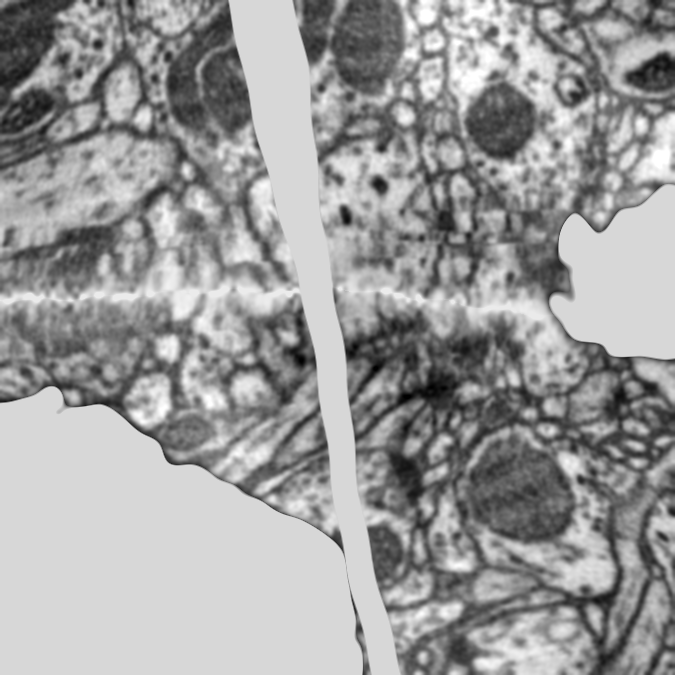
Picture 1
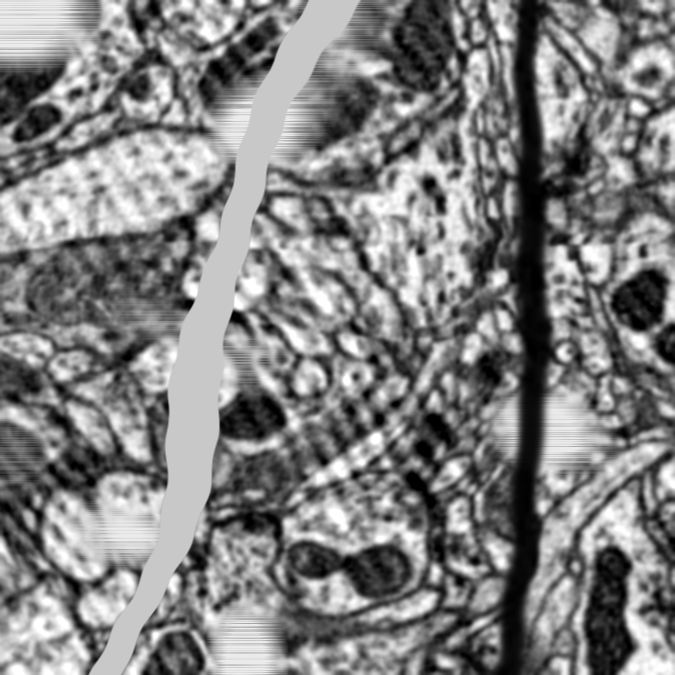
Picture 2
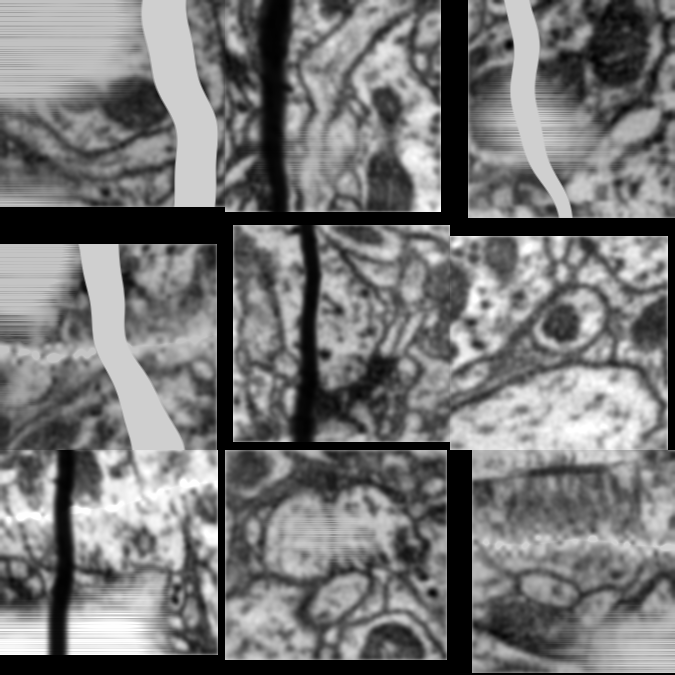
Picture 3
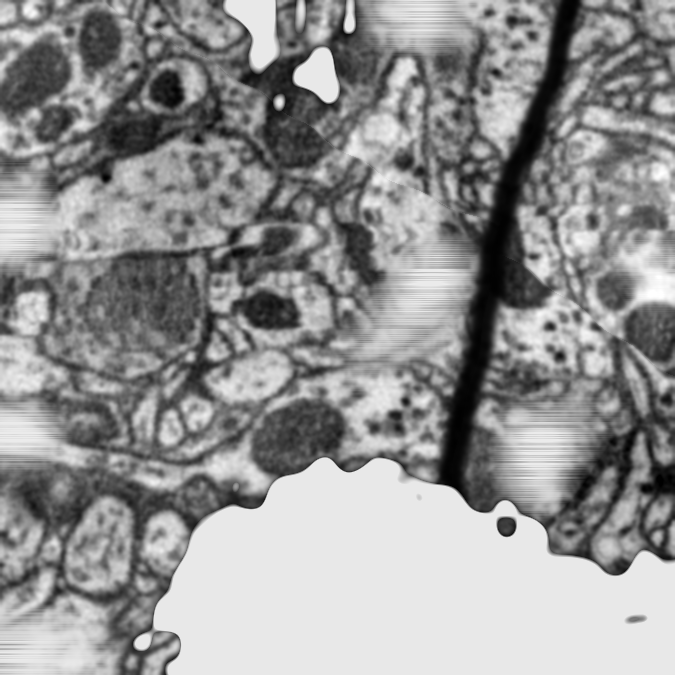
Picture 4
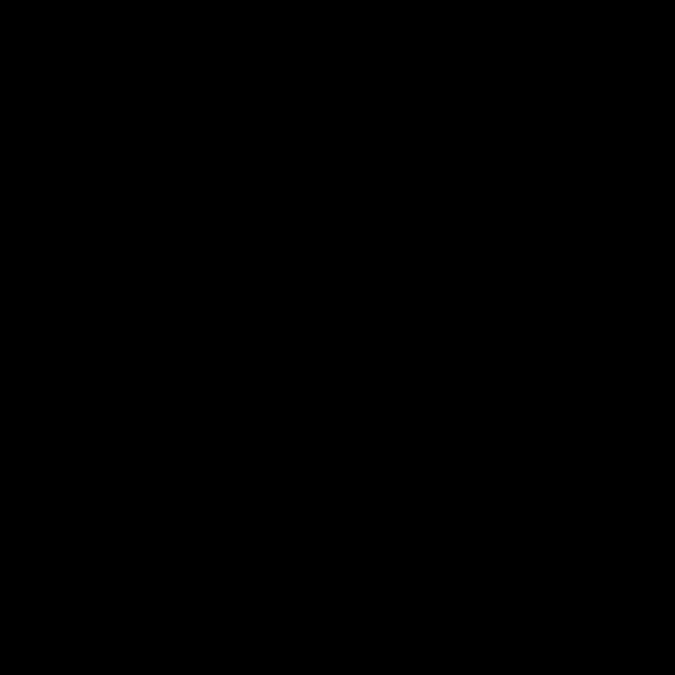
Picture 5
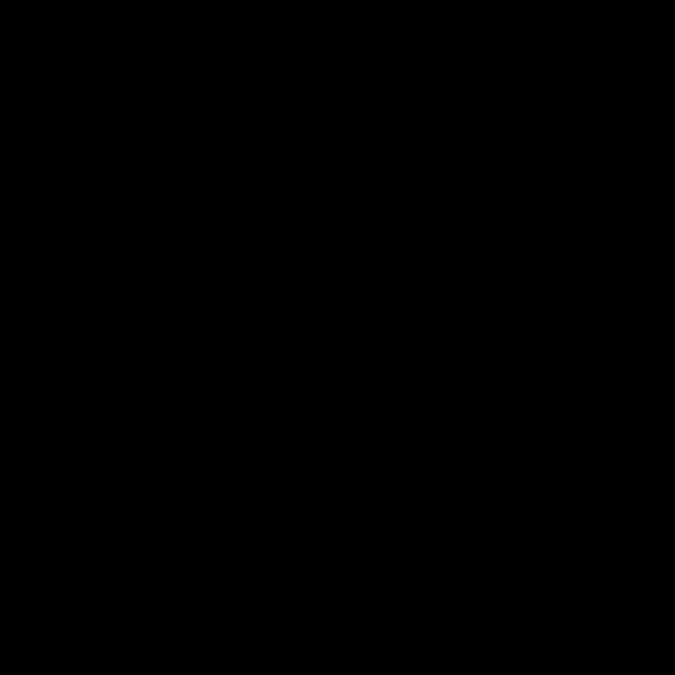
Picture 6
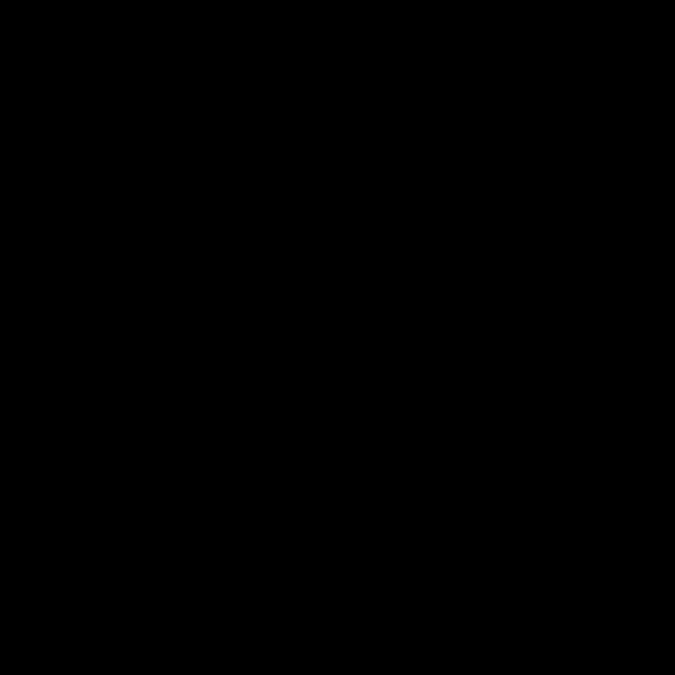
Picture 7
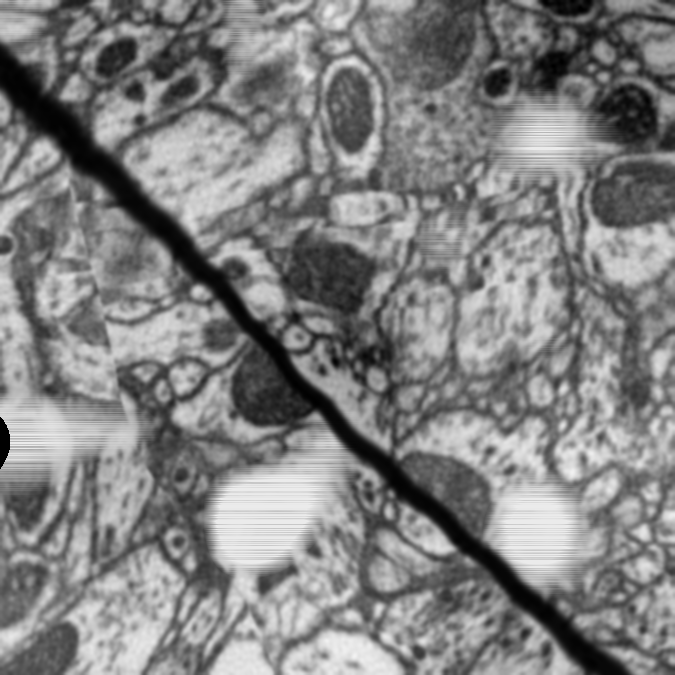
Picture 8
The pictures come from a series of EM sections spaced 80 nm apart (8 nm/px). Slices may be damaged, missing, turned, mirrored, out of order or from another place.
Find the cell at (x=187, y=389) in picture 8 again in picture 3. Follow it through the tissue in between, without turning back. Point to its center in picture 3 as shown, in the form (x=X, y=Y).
(x=660, y=606)

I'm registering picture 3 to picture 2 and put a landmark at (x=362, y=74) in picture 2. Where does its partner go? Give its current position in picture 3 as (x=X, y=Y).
(x=565, y=74)

